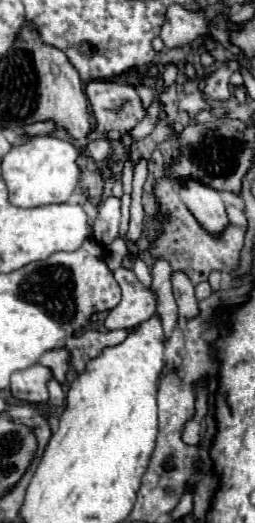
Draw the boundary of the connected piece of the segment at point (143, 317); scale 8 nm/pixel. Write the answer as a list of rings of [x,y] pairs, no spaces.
[[[118,268],[114,272],[116,282],[122,288],[122,300],[116,308],[108,312],[106,328],[134,328],[140,322],[150,320],[156,314],[156,292],[148,286],[142,286],[132,270]]]

